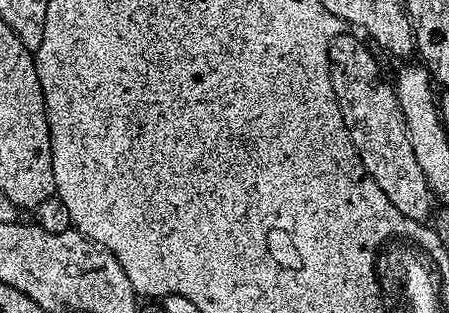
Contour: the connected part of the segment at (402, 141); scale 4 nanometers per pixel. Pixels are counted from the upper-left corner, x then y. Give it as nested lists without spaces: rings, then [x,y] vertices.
[[[347,32],[332,40],[328,52],[332,88],[340,104],[348,136],[368,176],[380,184],[380,192],[384,192],[384,196],[388,196],[388,200],[392,200],[392,205],[404,216],[426,222],[432,214],[428,180],[424,180],[424,172],[420,172],[420,163],[412,152],[395,87],[382,79],[382,70],[374,59],[375,51],[361,37],[353,36],[358,37]]]

